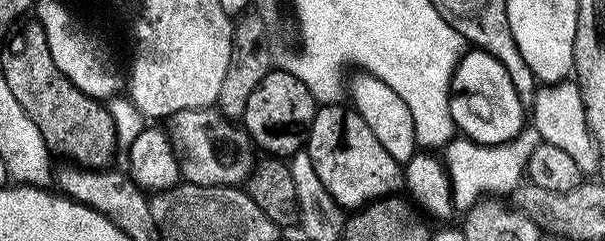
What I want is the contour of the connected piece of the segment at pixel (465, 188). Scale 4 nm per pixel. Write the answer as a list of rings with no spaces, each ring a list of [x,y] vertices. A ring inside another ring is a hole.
[[[526,124],[513,141],[499,146],[483,146],[464,137],[454,137],[443,147],[443,160],[452,183],[453,206],[465,212],[486,195],[512,194],[524,180],[532,152],[543,144],[539,129]]]

